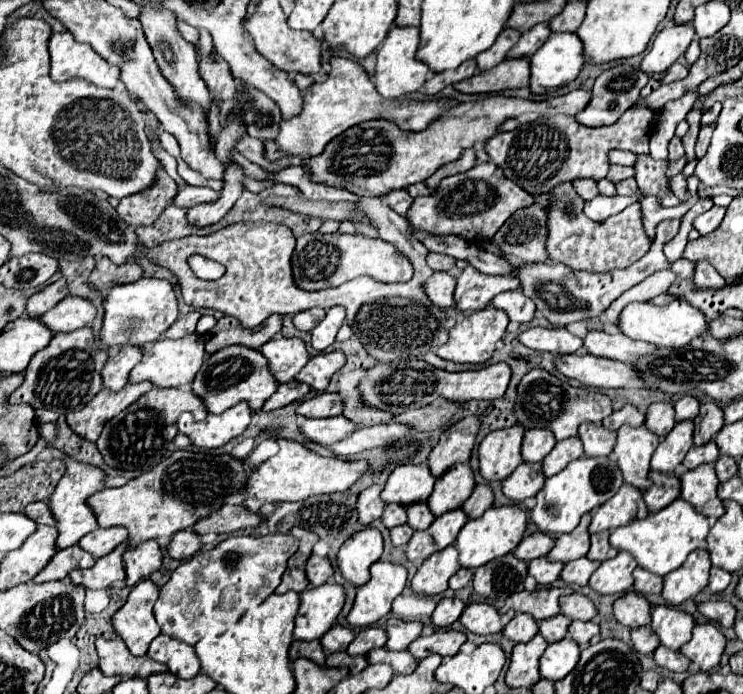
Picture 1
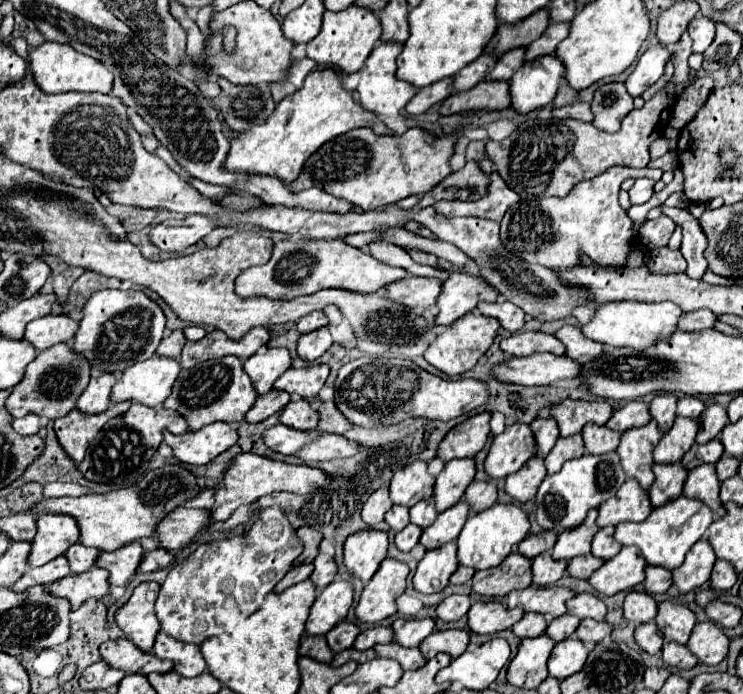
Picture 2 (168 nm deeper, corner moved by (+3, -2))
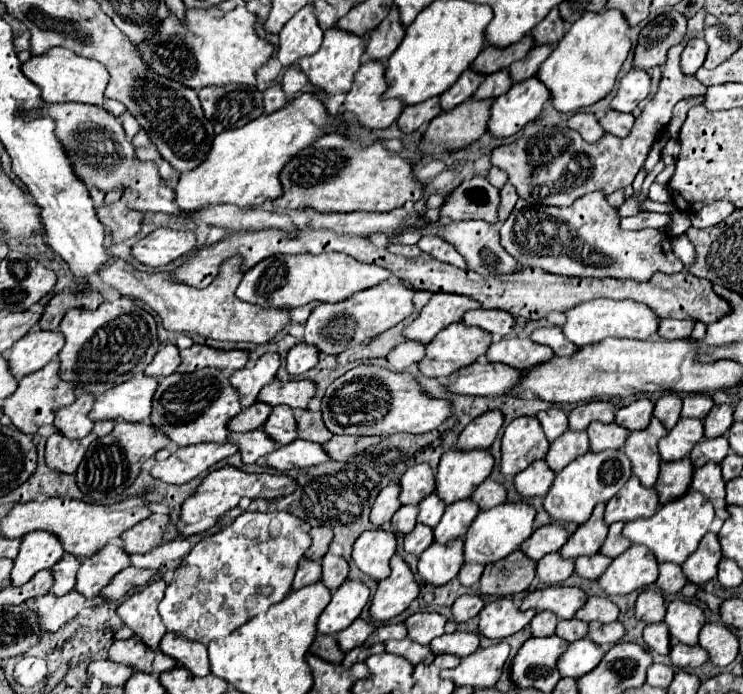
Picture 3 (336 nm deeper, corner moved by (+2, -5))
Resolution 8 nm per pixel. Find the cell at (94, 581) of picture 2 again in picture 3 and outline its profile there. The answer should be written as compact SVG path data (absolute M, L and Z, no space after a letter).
M68 592L64 596L50 596L50 594L44 594L40 598L32 598L28 600L28 608L40 612L40 626L42 630L48 630L48 632L56 632L60 626L64 626L68 620L72 620L74 616L78 616L78 612L82 608L88 608L88 606L98 606L102 604L104 598L98 596L98 598L92 598L88 600L86 596L80 596L80 592Z

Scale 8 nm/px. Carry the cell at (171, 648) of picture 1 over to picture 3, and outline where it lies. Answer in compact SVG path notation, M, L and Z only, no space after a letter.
M168 632L160 642L160 650L162 654L174 658L180 666L188 668L194 676L210 674L206 646L200 642L192 642L174 632Z

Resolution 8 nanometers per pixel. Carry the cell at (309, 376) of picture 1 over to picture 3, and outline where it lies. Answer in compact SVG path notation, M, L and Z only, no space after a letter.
M272 380L260 390L258 400L270 406L286 404L290 408L308 408L308 402L312 400L314 394L316 384L312 380L288 380L288 382Z

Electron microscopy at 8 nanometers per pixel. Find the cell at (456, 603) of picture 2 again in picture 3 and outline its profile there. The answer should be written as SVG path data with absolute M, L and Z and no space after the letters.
M460 596L454 604L452 604L452 618L456 622L466 622L474 616L478 616L478 612L482 610L484 602L480 596Z

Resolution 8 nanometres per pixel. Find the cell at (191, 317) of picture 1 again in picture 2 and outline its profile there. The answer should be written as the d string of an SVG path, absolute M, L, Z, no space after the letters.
M177 329L177 331L173 331L169 337L165 337L161 341L161 345L157 347L157 355L171 357L171 359L179 359L183 345L185 345L185 335L183 335L181 329Z

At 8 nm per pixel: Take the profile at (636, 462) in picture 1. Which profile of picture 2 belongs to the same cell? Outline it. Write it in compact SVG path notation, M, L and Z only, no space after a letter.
M651 419L643 427L635 427L623 433L621 445L617 449L621 465L627 477L635 477L643 489L649 489L653 483L653 449L659 443L663 433L657 429L657 423Z

